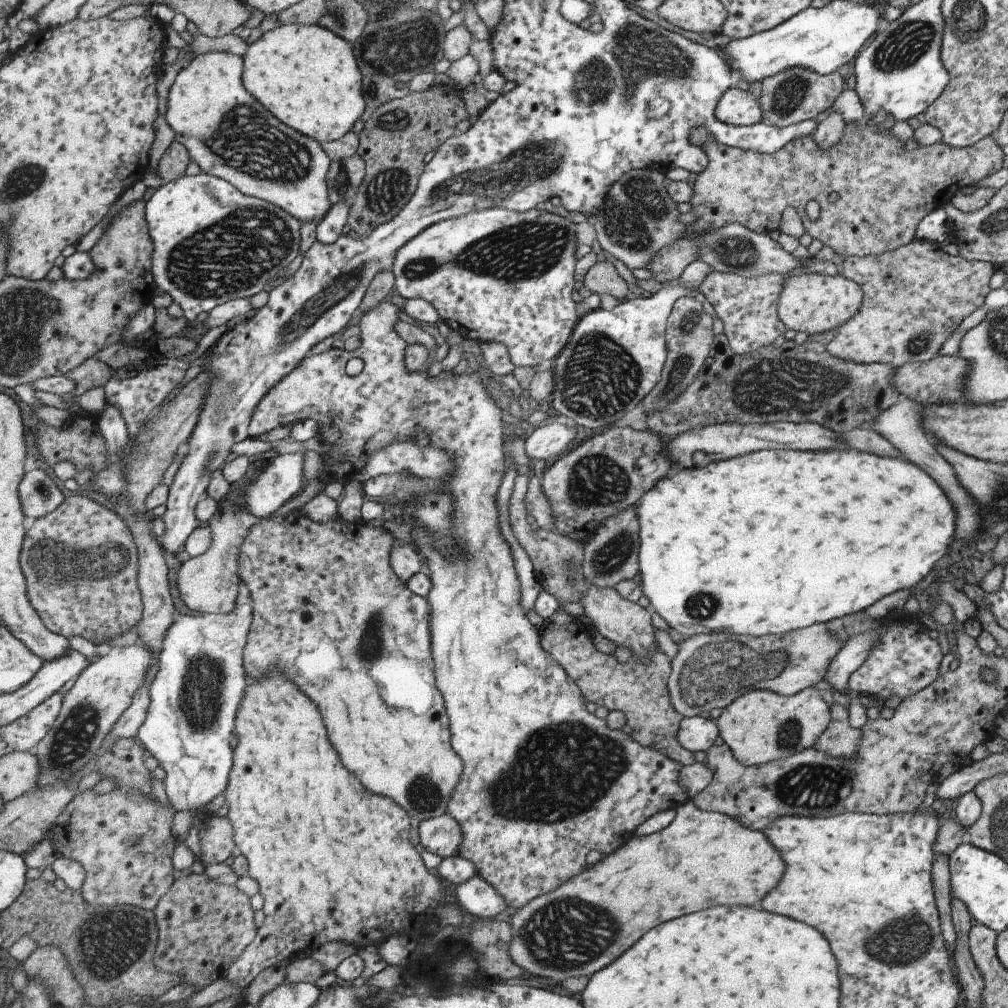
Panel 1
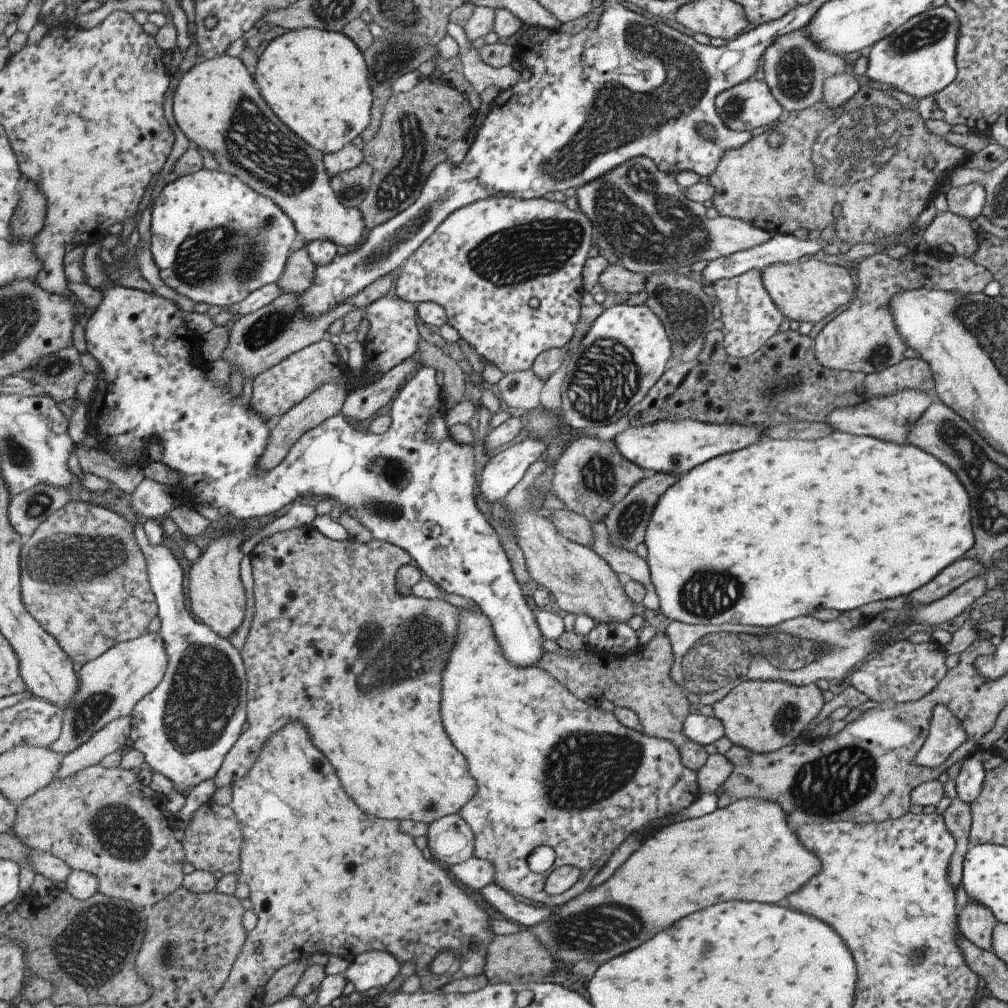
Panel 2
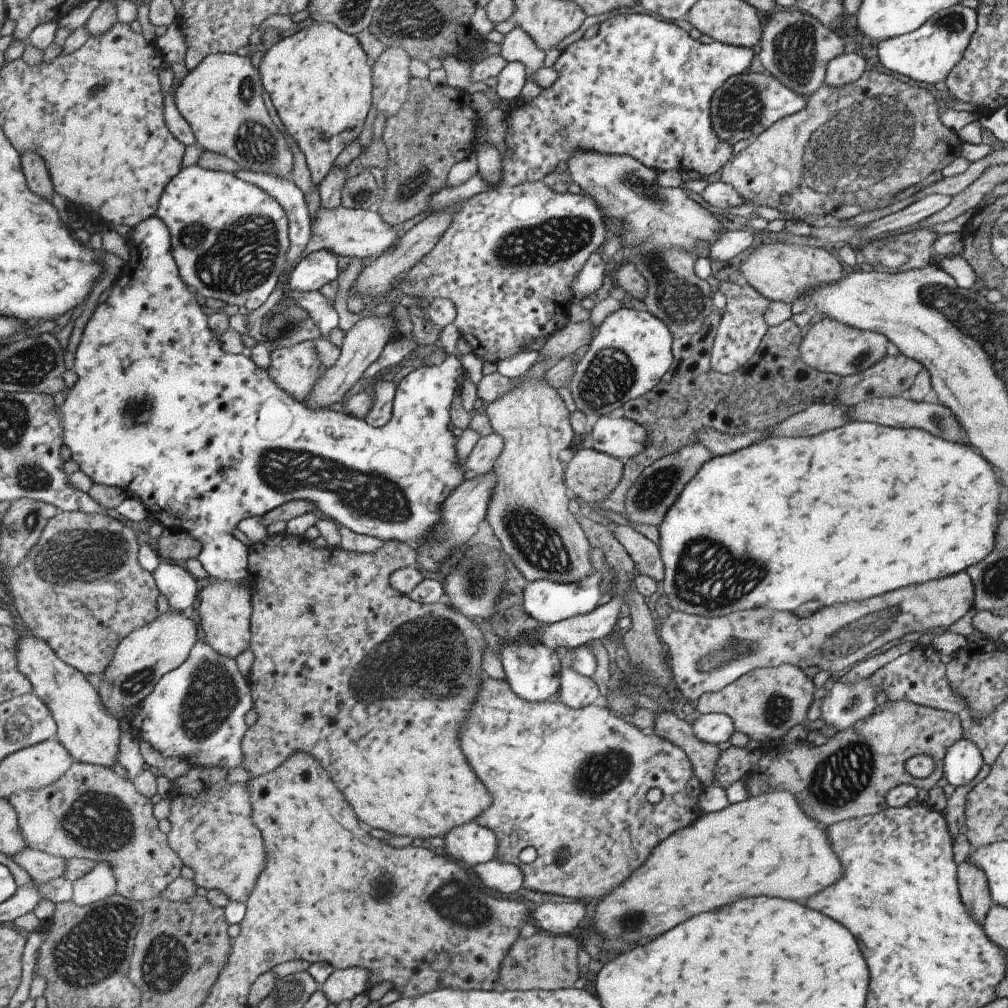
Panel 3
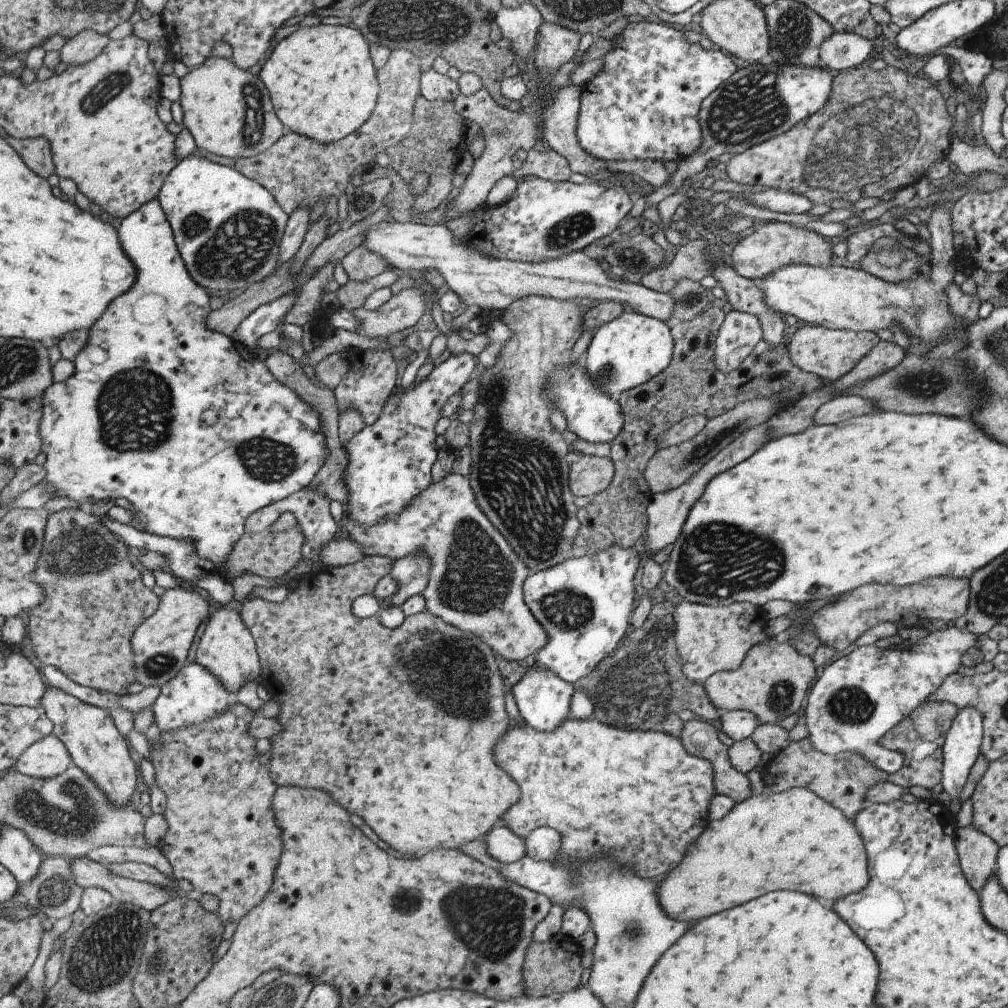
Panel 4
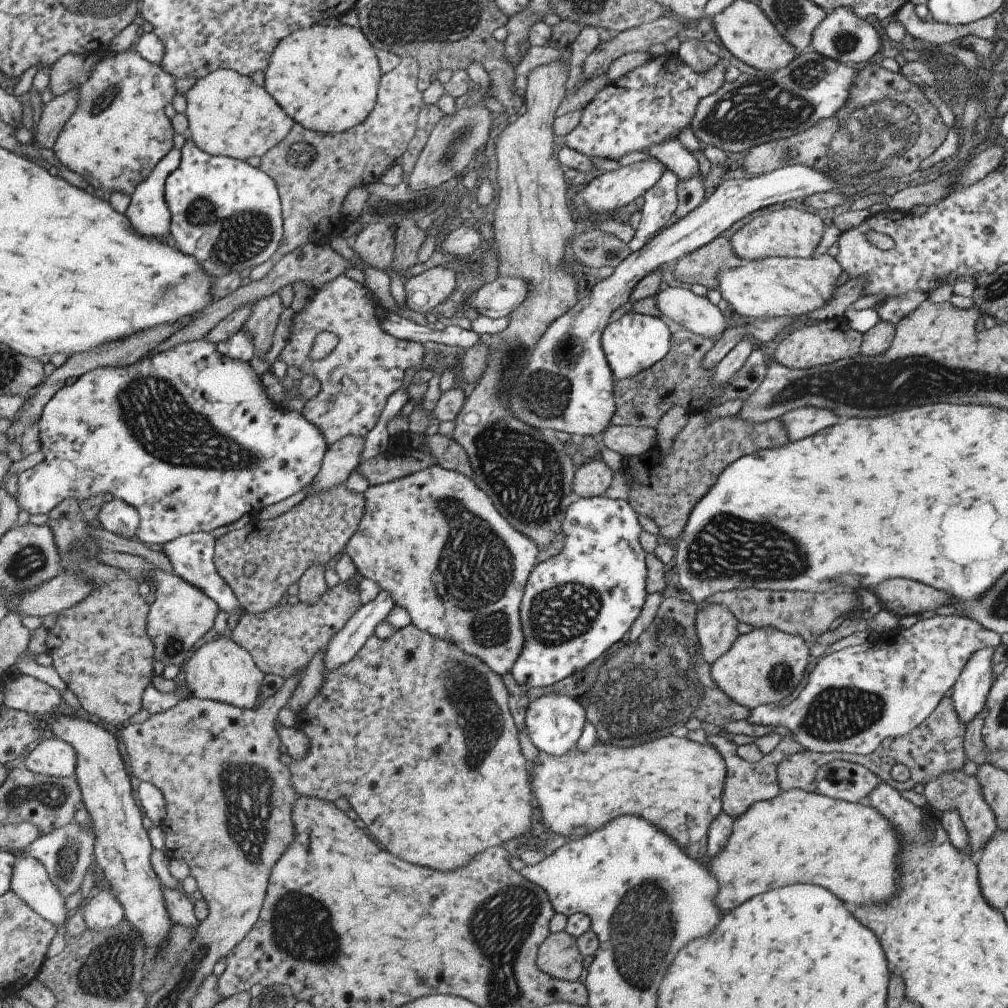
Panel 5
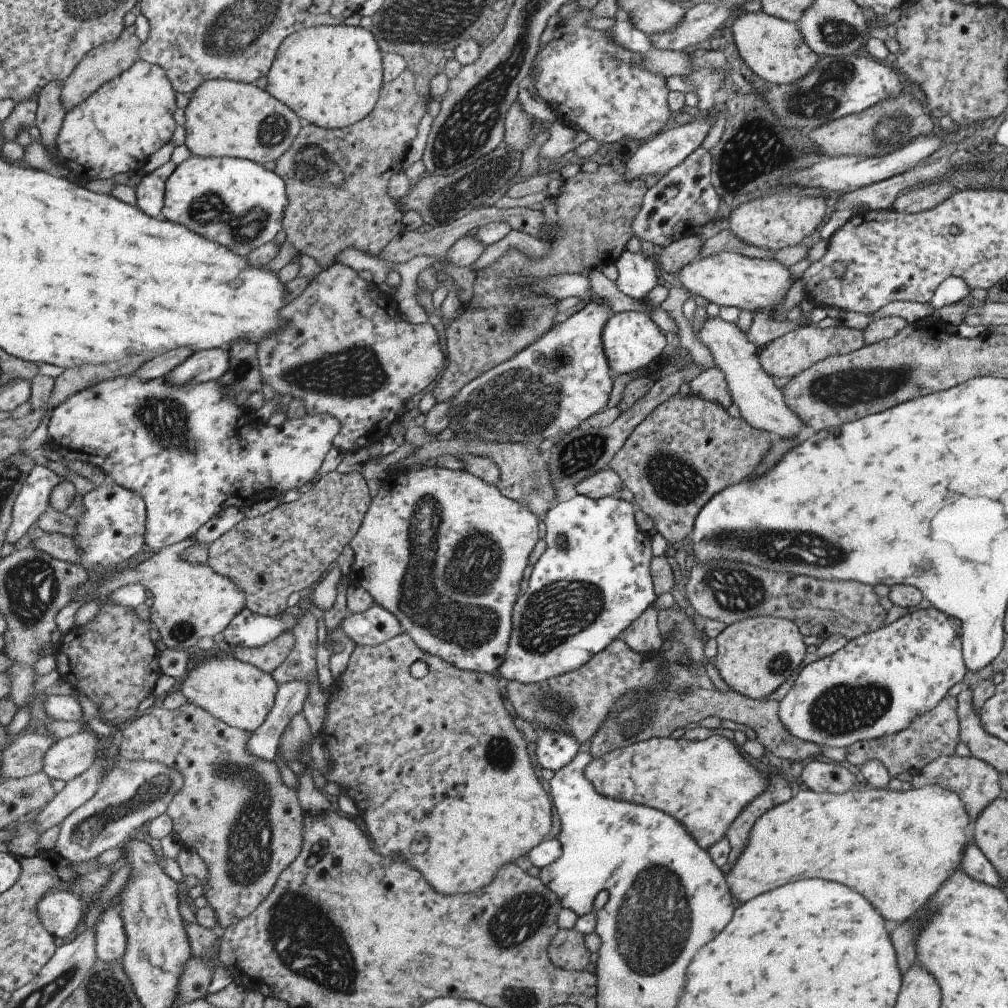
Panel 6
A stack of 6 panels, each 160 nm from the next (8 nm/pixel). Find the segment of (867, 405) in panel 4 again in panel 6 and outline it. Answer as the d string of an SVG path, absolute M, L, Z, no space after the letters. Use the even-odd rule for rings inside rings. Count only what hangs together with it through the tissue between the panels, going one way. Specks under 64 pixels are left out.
M719 316L705 318L697 330L697 340L711 352L715 367L723 374L732 404L737 406L739 417L752 428L773 433L777 438L793 438L799 435L803 422L784 404L778 382L759 366L757 349L745 338L735 323L725 322Z

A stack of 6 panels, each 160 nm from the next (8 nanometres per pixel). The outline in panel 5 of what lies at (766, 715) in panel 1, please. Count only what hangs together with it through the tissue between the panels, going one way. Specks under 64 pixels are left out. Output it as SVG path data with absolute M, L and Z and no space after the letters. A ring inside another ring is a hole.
M771 626L753 627L747 634L739 634L733 640L733 644L729 646L729 650L711 664L710 676L711 680L715 682L715 686L721 692L725 692L725 696L729 696L733 702L737 702L747 709L765 704L779 705L779 702L783 702L803 678L808 656L808 645L799 636L783 633L781 630L771 628Z

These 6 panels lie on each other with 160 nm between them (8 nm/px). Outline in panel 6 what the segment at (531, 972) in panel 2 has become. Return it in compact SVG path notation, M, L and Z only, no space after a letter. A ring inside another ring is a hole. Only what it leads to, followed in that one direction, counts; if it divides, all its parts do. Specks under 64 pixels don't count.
M572 928L558 929L547 947L547 956L551 964L563 970L590 969L590 954L584 944L584 935Z

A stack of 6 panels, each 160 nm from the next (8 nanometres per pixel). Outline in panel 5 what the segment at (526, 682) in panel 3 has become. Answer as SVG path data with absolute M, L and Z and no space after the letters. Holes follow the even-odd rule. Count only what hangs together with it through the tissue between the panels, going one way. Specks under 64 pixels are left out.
M541 696L527 704L525 708L525 729L529 740L537 751L547 756L563 756L565 752L575 747L581 732L583 732L584 710L569 696Z

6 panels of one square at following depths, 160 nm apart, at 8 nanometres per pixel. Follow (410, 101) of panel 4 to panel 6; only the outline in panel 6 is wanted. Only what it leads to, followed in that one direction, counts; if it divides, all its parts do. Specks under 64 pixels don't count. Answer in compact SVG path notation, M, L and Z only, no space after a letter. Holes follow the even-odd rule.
M408 67L397 80L385 84L381 100L377 102L373 112L348 128L327 129L306 122L300 135L293 142L293 147L276 161L275 171L288 185L290 205L284 218L287 240L295 250L311 254L319 263L321 271L335 266L335 257L346 248L353 247L374 257L405 232L405 210L401 208L398 200L389 197L387 185L393 175L403 168L409 144L419 134L419 124L427 113L427 101L417 94L415 82L417 76Z

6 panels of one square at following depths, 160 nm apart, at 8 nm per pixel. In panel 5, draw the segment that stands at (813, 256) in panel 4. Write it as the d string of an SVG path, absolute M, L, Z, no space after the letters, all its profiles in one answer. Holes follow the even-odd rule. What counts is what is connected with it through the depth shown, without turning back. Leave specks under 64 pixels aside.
M791 207L778 208L773 212L767 212L764 216L759 214L747 222L731 236L729 243L733 254L746 262L770 257L810 258L826 227L819 216L807 211Z

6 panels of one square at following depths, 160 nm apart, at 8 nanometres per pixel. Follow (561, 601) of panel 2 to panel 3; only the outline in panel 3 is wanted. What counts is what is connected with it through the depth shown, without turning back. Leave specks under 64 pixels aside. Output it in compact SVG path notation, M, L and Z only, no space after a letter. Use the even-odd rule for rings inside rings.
M537 357L531 367L515 378L517 384L499 396L497 400L489 402L485 414L489 425L495 434L503 438L501 454L493 462L491 472L495 476L495 486L489 498L487 519L489 528L493 528L501 548L509 556L513 566L529 583L535 580L551 580L552 582L577 582L591 572L589 562L590 547L585 534L579 527L576 515L567 510L568 491L563 484L563 464L557 458L558 452L569 448L574 433L569 424L570 413L565 408L563 400L557 392L547 386L543 380L545 370L551 362Z

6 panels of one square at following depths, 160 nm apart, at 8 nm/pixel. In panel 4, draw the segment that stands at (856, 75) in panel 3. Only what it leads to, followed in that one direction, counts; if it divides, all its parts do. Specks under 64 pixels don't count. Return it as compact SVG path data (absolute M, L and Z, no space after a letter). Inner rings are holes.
M831 32L821 44L817 54L817 67L829 69L834 74L856 68L871 52L871 40L853 32Z

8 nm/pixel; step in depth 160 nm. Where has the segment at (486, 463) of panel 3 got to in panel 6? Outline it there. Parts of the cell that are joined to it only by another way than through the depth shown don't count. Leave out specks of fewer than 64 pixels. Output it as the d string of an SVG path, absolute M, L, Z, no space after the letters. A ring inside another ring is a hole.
M429 464L409 473L390 474L383 484L385 486L381 486L379 494L372 500L361 528L357 530L355 538L350 543L355 554L353 578L373 596L376 605L389 610L399 618L404 632L411 636L411 640L421 650L433 656L441 656L443 660L451 662L461 670L494 674L507 655L508 641L512 636L513 608L521 597L521 580L525 580L525 568L529 568L529 560L533 560L533 552L537 552L537 544L541 544L541 539L546 534L544 516L537 518L536 513L529 512L519 502L510 500L501 494L500 490L489 486L485 480L464 469L449 469Z

